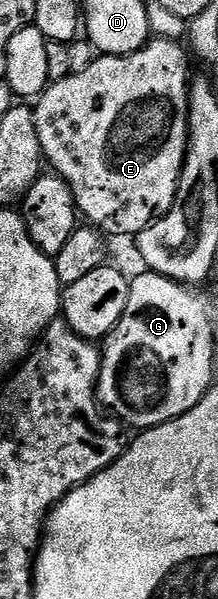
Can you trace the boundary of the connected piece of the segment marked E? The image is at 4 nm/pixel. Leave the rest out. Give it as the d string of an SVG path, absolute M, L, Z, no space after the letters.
M149 38L142 49L138 49L129 55L100 55L96 57L89 67L73 70L62 81L49 82L43 95L35 100L34 110L36 124L38 125L38 141L44 150L44 159L53 172L68 182L68 188L72 190L72 198L81 216L84 215L91 226L101 232L112 235L129 235L135 237L148 228L161 213L169 211L176 200L176 190L180 184L180 174L184 168L184 154L188 148L188 89L190 86L190 74L188 75L189 52L180 48L181 44L174 39Z

